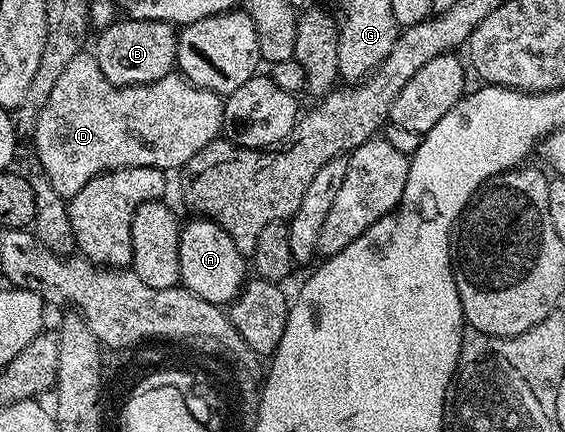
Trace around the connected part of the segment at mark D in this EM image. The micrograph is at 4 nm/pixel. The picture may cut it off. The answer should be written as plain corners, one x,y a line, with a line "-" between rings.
80,53
65,65
65,73
57,77
45,109
37,117
35,155
41,171
51,182
52,189
62,197
75,195
96,175
120,171
123,167
157,167
182,169
205,145
209,145
223,129
224,100
214,91
195,87
178,73
161,77
161,81
144,87
114,87
101,73
94,54

